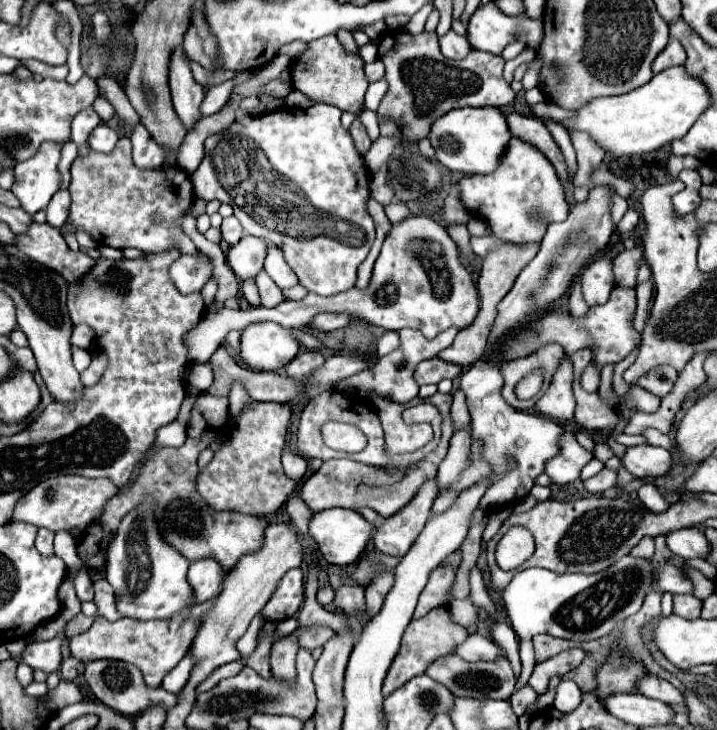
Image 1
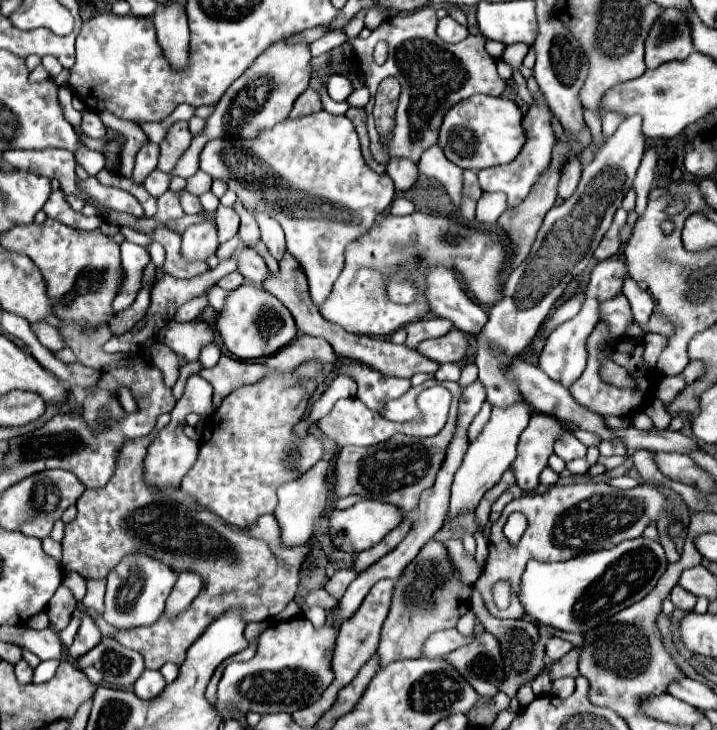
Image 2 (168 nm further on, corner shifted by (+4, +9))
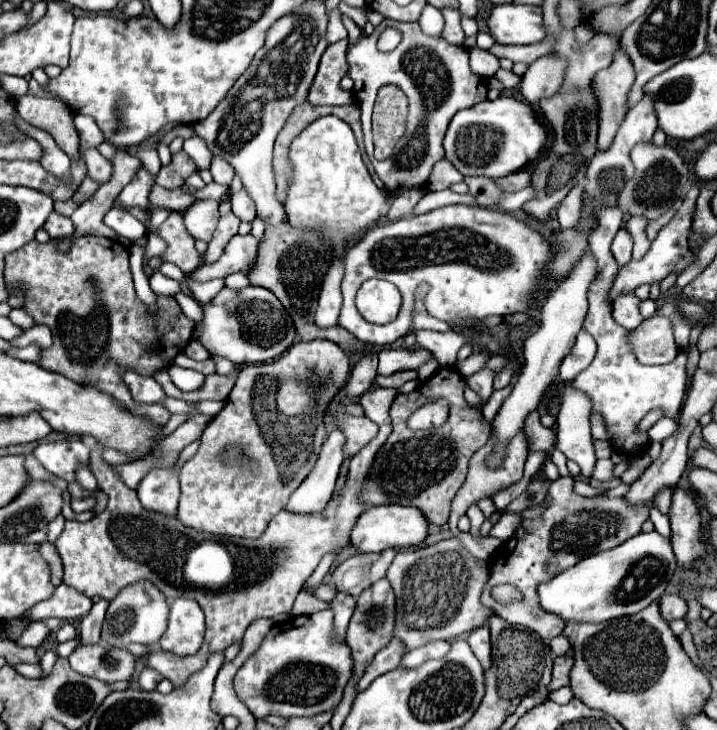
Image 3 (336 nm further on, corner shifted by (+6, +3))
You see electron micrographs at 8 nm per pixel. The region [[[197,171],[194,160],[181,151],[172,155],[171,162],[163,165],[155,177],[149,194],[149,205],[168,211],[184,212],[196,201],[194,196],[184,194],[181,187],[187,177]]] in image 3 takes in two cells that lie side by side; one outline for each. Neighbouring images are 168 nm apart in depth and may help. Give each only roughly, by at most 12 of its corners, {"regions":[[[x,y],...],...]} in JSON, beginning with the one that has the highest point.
{"regions":[[[181,151],[172,155],[155,177],[155,184],[175,190],[197,171]],[[154,183],[149,205],[184,212],[196,198]]]}

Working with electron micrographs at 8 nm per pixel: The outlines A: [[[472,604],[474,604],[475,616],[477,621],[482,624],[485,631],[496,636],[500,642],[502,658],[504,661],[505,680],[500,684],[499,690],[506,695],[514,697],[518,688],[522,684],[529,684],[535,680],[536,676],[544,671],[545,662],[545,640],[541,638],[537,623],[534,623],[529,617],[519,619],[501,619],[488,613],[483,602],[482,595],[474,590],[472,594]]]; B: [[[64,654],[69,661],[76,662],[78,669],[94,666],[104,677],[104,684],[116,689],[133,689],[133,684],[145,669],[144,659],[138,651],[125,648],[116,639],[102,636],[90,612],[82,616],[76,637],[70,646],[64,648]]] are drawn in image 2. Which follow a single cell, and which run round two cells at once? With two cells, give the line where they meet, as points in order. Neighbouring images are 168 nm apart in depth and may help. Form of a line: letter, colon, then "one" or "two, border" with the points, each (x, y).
A: one
B: two, border (103, 637), (89, 649), (75, 661)

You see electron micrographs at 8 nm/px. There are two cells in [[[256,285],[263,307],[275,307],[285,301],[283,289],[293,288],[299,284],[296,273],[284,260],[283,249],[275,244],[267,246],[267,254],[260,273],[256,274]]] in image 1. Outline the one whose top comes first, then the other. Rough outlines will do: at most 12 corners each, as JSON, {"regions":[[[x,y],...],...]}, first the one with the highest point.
{"regions":[[[267,246],[263,268],[280,290],[299,284],[283,249]],[[264,268],[255,281],[263,307],[286,300]]]}

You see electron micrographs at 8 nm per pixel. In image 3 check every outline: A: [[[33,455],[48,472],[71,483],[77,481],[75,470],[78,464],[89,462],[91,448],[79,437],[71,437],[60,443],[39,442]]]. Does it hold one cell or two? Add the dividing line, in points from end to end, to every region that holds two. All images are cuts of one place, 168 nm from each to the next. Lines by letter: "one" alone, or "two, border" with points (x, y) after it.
A: one

